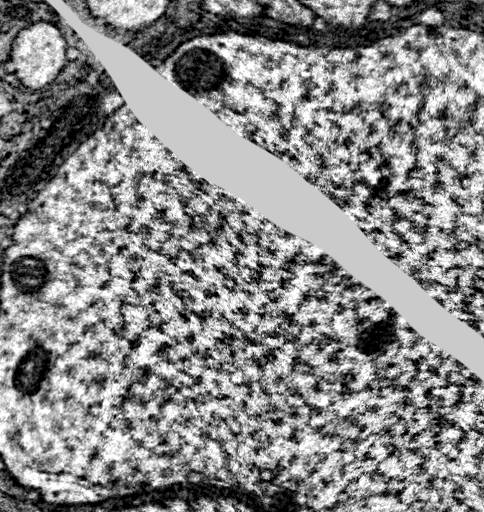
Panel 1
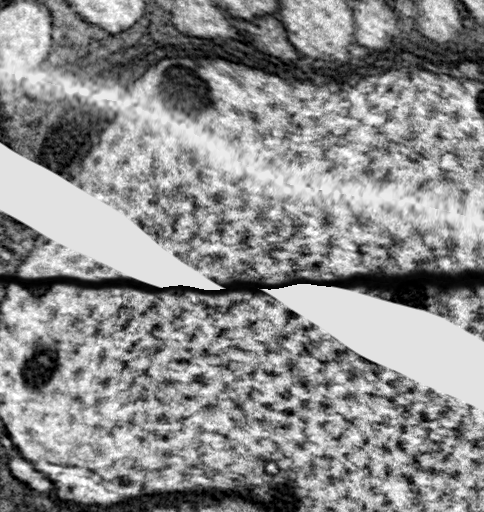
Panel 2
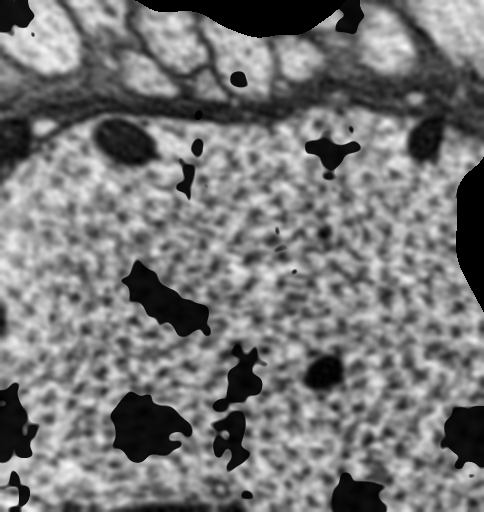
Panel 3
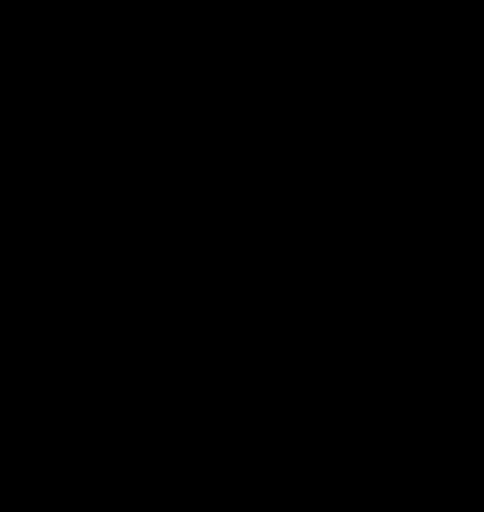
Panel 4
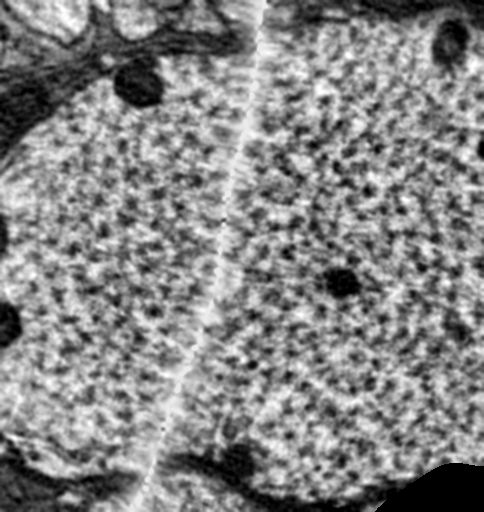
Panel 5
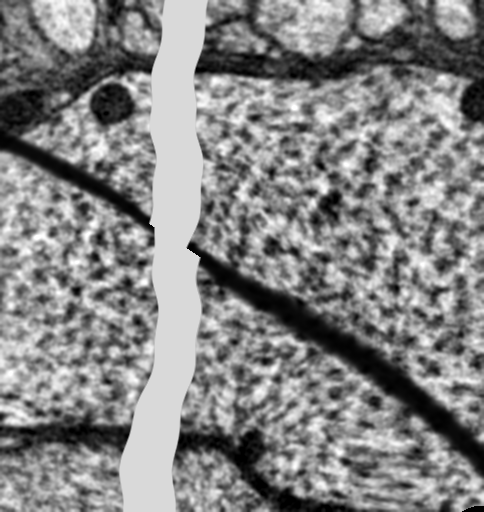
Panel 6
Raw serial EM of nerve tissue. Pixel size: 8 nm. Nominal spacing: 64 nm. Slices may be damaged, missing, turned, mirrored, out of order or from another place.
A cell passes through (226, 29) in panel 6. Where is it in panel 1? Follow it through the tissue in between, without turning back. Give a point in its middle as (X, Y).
(282, 6)

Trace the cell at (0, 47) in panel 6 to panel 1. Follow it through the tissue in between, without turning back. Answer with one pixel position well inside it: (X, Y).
(41, 52)

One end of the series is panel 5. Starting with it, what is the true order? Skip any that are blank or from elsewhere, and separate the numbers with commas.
5, 2, 3, 1, 6

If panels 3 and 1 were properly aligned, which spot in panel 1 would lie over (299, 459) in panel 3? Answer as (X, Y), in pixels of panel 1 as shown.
(354, 421)

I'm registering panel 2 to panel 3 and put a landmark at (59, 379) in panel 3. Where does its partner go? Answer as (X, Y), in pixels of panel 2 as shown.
(110, 337)

